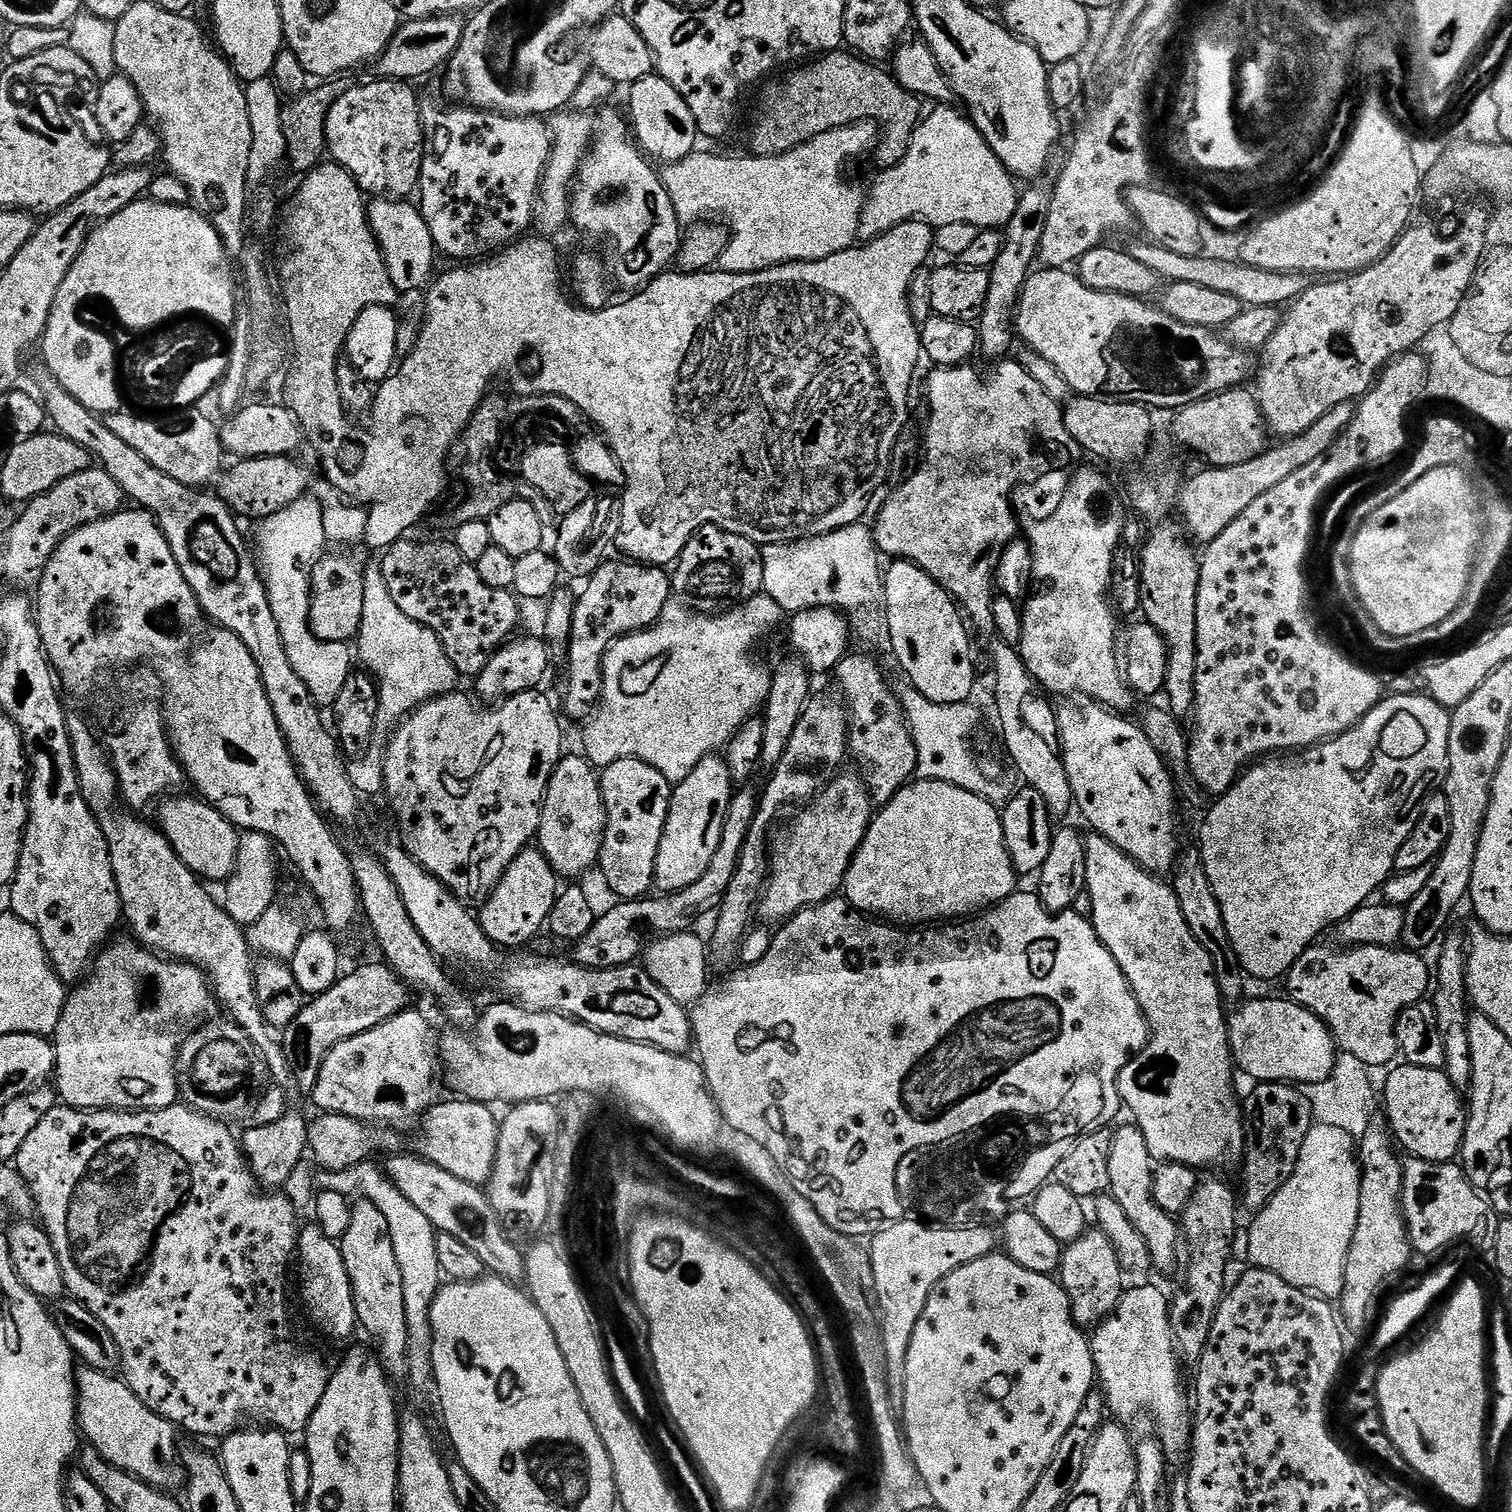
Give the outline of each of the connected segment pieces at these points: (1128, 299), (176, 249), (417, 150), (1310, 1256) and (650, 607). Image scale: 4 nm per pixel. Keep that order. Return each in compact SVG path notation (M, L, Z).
M1045 267L1044 272L1033 271L1028 280L1024 283L1024 289L1020 295L1020 301L1016 307L1016 319L1014 321L1014 332L1017 337L1025 340L1027 347L1036 352L1042 358L1050 362L1055 370L1065 378L1071 391L1077 396L1098 396L1101 398L1119 398L1121 400L1131 400L1133 404L1143 404L1149 409L1172 408L1179 410L1185 408L1187 404L1193 404L1199 400L1206 399L1207 396L1215 396L1218 392L1227 392L1230 388L1239 388L1247 385L1253 379L1257 371L1258 364L1254 359L1253 353L1245 352L1242 348L1237 348L1231 340L1225 338L1219 331L1194 326L1186 322L1180 322L1169 312L1164 311L1163 307L1156 308L1147 299L1139 296L1127 296L1126 294L1110 294L1102 290L1094 290L1080 281L1079 275L1075 271L1065 270L1064 268Z
M141 198L126 206L126 210L118 210L118 214L99 221L86 238L74 266L70 266L70 274L66 274L62 286L58 286L48 325L39 341L38 348L44 351L44 364L48 367L47 375L78 398L86 410L97 414L117 411L116 392L112 388L112 347L108 348L113 339L106 334L96 336L96 332L88 332L82 319L86 297L108 296L108 300L116 304L116 312L120 312L128 324L152 324L152 320L160 320L160 316L168 316L168 312L180 312L180 308L204 308L204 312L212 312L216 320L229 320L232 324L238 305L236 284L228 263L230 257L212 223L188 204L170 206Z
M375 78L369 84L364 82L357 83L356 88L348 90L346 94L338 98L330 106L328 116L325 118L325 142L327 144L327 155L337 164L341 164L344 169L351 174L360 187L360 191L365 194L371 194L376 198L408 198L417 191L420 183L420 171L422 170L422 158L424 157L424 126L420 118L421 101L416 101L416 92L411 83L403 80L386 80Z
M1313 1123L1302 1142L1302 1154L1298 1154L1298 1166L1294 1174L1270 1198L1267 1206L1255 1213L1252 1229L1248 1232L1248 1256L1257 1268L1278 1274L1290 1286L1298 1286L1304 1292L1323 1296L1332 1302L1344 1293L1344 1267L1350 1254L1350 1242L1358 1226L1358 1202L1360 1201L1360 1161L1358 1144L1350 1133L1335 1126Z
M609 559L601 564L576 596L574 626L570 630L568 655L562 664L564 685L560 688L560 700L564 703L563 715L579 722L587 721L600 702L602 662L606 650L615 640L650 627L672 596L672 580L664 573L667 571L663 567L619 559Z

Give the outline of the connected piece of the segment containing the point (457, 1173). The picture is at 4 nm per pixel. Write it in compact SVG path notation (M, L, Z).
M451 1099L445 1104L433 1104L419 1121L419 1155L434 1162L434 1166L442 1166L442 1170L450 1170L450 1174L454 1174L454 1178L462 1178L462 1182L487 1185L492 1177L498 1150L498 1116L492 1113L489 1105L479 1104L476 1100Z

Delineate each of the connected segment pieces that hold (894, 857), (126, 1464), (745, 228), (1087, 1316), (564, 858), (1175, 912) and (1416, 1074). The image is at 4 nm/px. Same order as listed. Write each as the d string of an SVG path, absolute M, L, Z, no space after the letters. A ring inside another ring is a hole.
M917 779L909 782L900 789L900 793L889 804L883 805L873 815L872 822L868 826L868 832L864 835L864 841L860 843L860 849L854 854L850 866L846 870L846 878L842 889L843 899L854 905L859 912L863 912L872 918L879 918L884 922L891 922L896 926L932 926L937 922L959 922L965 918L971 918L979 913L986 912L996 904L1002 903L1007 896L1017 891L1018 873L1012 864L1010 854L1006 850L1006 838L1000 821L1002 812L995 804L991 804L986 798L978 794L970 794L970 790L962 790L950 782L938 782L937 780Z
M87 1366L81 1367L76 1374L76 1419L79 1431L84 1436L91 1448L96 1450L107 1463L112 1464L118 1470L125 1471L126 1474L136 1476L143 1483L161 1492L176 1494L180 1488L186 1484L185 1477L181 1475L182 1468L178 1463L178 1448L176 1452L177 1429L168 1420L163 1420L154 1410L150 1410L130 1390L130 1386L125 1384L123 1379L107 1372L99 1372Z
M859 120L857 124L847 124L841 128L835 128L829 132L818 134L814 139L800 144L797 148L792 148L788 152L782 152L779 156L761 156L751 154L745 160L727 160L724 156L715 156L712 152L703 152L697 150L691 152L686 158L682 158L678 163L665 165L661 169L661 180L667 193L670 194L671 204L676 208L676 216L681 225L691 226L701 219L700 216L709 208L710 211L716 212L719 208L732 208L732 224L730 223L729 244L725 252L721 254L718 264L726 272L761 272L767 268L773 268L779 264L790 264L794 260L821 260L830 258L830 254L838 254L842 250L853 247L857 243L856 231L860 228L860 215L866 212L866 196L859 192L852 184L844 181L844 167L847 166L848 160L856 160L859 156L864 156L873 151L878 144L878 128L871 120Z
M1085 1230L1075 1242L1063 1249L1058 1279L1068 1295L1072 1317L1084 1330L1095 1329L1101 1324L1115 1310L1126 1291L1126 1273L1120 1267L1118 1254L1110 1238L1098 1230Z
M561 755L548 789L544 795L544 802L540 806L540 831L538 833L538 847L540 853L547 858L548 864L556 871L557 877L580 876L597 867L600 858L600 847L604 845L604 803L600 793L600 777L597 769L583 755Z
M1095 834L1084 836L1086 846L1086 891L1090 894L1090 902L1094 902L1094 910L1091 914L1092 929L1098 934L1098 938L1110 950L1114 962L1122 966L1122 974L1126 974L1126 982L1130 982L1130 990L1134 998L1138 998L1138 1006L1148 1023L1148 1044L1141 1052L1129 1059L1128 1064L1120 1072L1116 1085L1120 1091L1120 1102L1125 1109L1132 1111L1131 1119L1136 1127L1142 1130L1142 1138L1146 1138L1146 1146L1150 1150L1153 1161L1171 1162L1174 1164L1188 1164L1194 1169L1212 1168L1215 1164L1232 1164L1244 1155L1244 1114L1239 1099L1232 1097L1232 1072L1234 1073L1231 1046L1228 1044L1228 1016L1224 1010L1222 997L1212 972L1211 958L1202 945L1195 940L1190 926L1186 924L1182 908L1179 906L1173 885L1167 879L1161 878L1155 872L1148 872L1134 858L1130 858L1114 842Z
M1405 1063L1399 1067L1393 1067L1387 1073L1384 1096L1382 1092L1382 1108L1384 1104L1384 1112L1388 1115L1386 1124L1395 1143L1418 1160L1429 1160L1435 1164L1455 1161L1461 1155L1464 1131L1468 1125L1466 1104L1460 1101L1461 1093L1439 1068Z

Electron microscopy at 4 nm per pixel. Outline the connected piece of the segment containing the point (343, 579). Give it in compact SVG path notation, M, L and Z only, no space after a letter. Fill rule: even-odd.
M325 554L312 568L312 597L310 598L310 614L308 621L312 633L320 640L335 644L348 644L355 641L362 626L362 602L364 601L365 565L360 565L352 556L331 556Z

